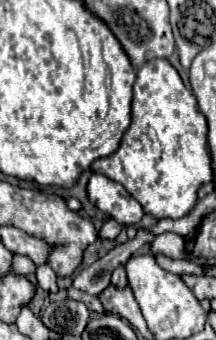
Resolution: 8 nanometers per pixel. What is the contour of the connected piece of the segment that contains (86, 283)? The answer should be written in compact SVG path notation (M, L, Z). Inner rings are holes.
M138 230L138 236L134 240L128 240L126 244L116 246L114 250L110 250L106 256L102 256L100 260L96 260L92 266L84 268L72 282L74 288L88 292L92 296L98 296L108 284L110 284L110 274L114 272L114 268L118 268L122 264L120 258L128 260L142 244L152 242L152 234L148 230Z

